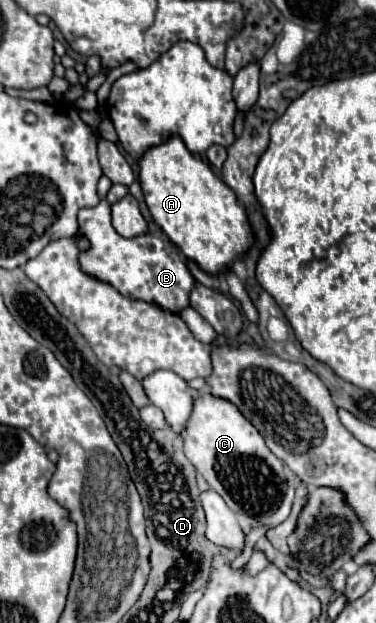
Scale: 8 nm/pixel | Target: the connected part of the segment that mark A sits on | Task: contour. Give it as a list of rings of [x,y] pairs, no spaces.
[[[169,136],[165,142],[147,148],[139,160],[139,182],[145,196],[145,204],[155,220],[155,224],[167,234],[167,238],[177,244],[181,254],[193,262],[197,262],[205,272],[219,274],[221,270],[229,270],[233,260],[237,260],[241,254],[247,252],[247,248],[253,244],[253,234],[247,224],[245,210],[239,206],[237,196],[233,190],[217,178],[209,164],[205,164],[201,158],[197,158],[193,152],[189,152],[179,136]]]

